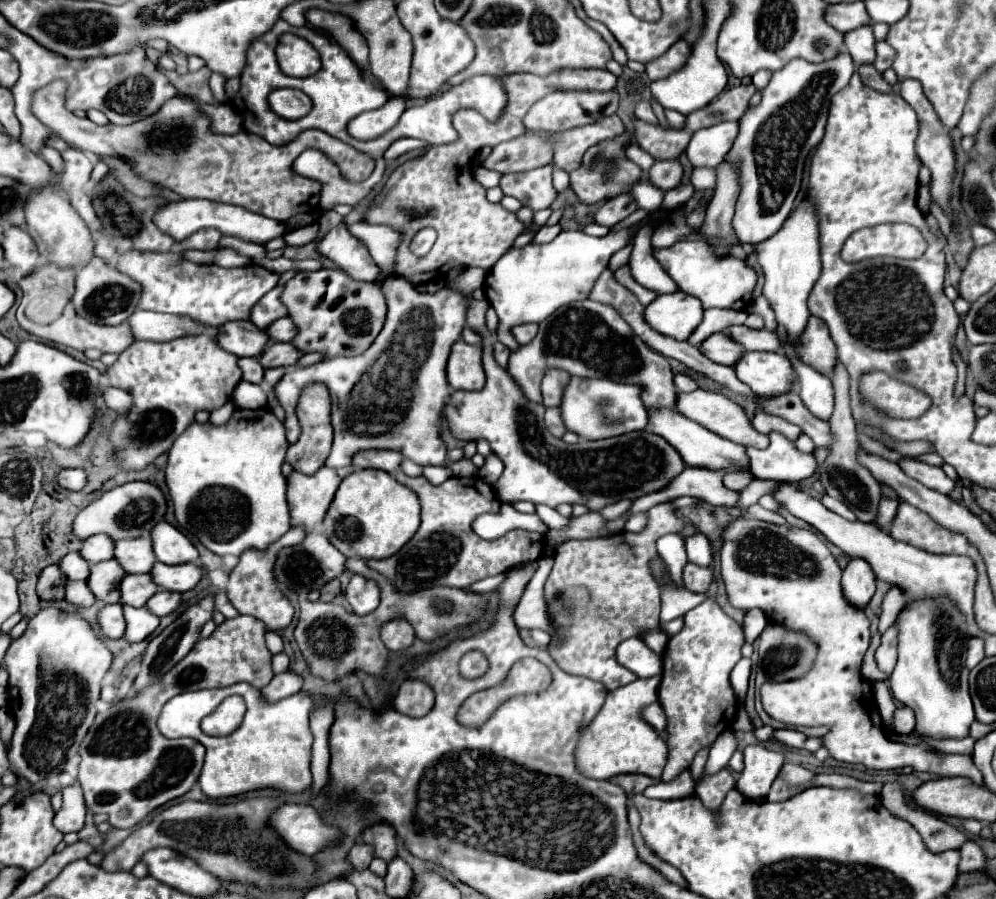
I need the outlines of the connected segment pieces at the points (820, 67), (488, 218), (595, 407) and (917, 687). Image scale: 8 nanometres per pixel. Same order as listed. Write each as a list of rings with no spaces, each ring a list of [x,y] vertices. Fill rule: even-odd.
[[[842,52],[834,60],[826,60],[822,64],[812,64],[802,58],[794,58],[782,70],[772,74],[770,84],[762,90],[762,102],[758,106],[750,106],[746,110],[746,116],[742,116],[742,120],[738,122],[740,132],[732,150],[726,154],[726,160],[730,160],[730,164],[734,164],[740,174],[740,196],[736,200],[732,226],[742,244],[758,244],[770,238],[788,218],[802,184],[806,158],[822,142],[830,98],[848,84],[852,72],[854,62],[850,60],[848,52]]]
[[[558,70],[548,76],[534,74],[510,74],[502,82],[508,92],[508,106],[504,116],[498,122],[488,122],[480,112],[472,108],[458,110],[452,118],[460,140],[454,144],[432,146],[422,158],[402,164],[386,182],[386,188],[372,202],[366,212],[366,222],[370,224],[388,224],[404,234],[398,256],[396,256],[396,274],[404,276],[412,284],[426,284],[432,280],[444,280],[452,268],[486,268],[490,270],[498,258],[514,244],[514,240],[524,232],[538,232],[538,226],[522,224],[516,214],[504,210],[500,204],[486,200],[486,190],[478,184],[470,170],[472,156],[482,146],[496,146],[504,140],[522,136],[526,130],[522,126],[524,114],[530,106],[554,90],[597,90],[609,91],[616,88],[616,76],[608,70]],[[426,226],[432,226],[438,232],[438,240],[430,254],[418,258],[410,252],[410,240],[414,234]]]
[[[572,378],[564,390],[560,410],[566,428],[586,440],[602,440],[634,430],[644,430],[648,424],[648,414],[640,400],[640,388],[606,378]]]
[[[946,598],[910,600],[898,614],[898,662],[890,674],[890,690],[896,700],[916,712],[916,730],[932,738],[966,738],[974,722],[968,694],[966,644],[970,640],[966,616]]]

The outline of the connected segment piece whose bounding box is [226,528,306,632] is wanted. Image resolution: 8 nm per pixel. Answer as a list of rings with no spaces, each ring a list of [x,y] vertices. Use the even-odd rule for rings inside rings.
[[[290,528],[278,542],[274,542],[266,552],[260,550],[246,550],[240,556],[240,562],[236,564],[236,568],[230,572],[230,580],[226,584],[226,594],[230,604],[240,612],[240,614],[248,614],[254,616],[258,620],[264,622],[266,630],[276,632],[286,628],[292,622],[294,616],[294,608],[288,602],[288,598],[276,588],[276,580],[274,580],[274,556],[278,556],[278,552],[286,546],[294,546],[300,544],[304,540],[306,532],[302,528]]]

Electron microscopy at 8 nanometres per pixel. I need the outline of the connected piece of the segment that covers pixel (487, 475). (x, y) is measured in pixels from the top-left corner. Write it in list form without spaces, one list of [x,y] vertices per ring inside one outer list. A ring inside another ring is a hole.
[[[492,454],[486,458],[486,464],[480,468],[480,478],[486,480],[488,484],[494,484],[498,480],[498,476],[502,474],[502,468],[504,468],[502,460],[498,460],[498,456]]]

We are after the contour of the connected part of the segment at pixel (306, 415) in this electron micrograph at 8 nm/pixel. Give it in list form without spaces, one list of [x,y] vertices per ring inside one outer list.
[[[310,384],[298,402],[298,420],[302,426],[302,436],[296,444],[292,444],[286,452],[286,462],[302,474],[314,474],[318,472],[318,468],[324,466],[328,454],[330,454],[330,446],[332,446],[332,426],[330,426],[330,394],[326,390],[326,386],[314,386]]]

